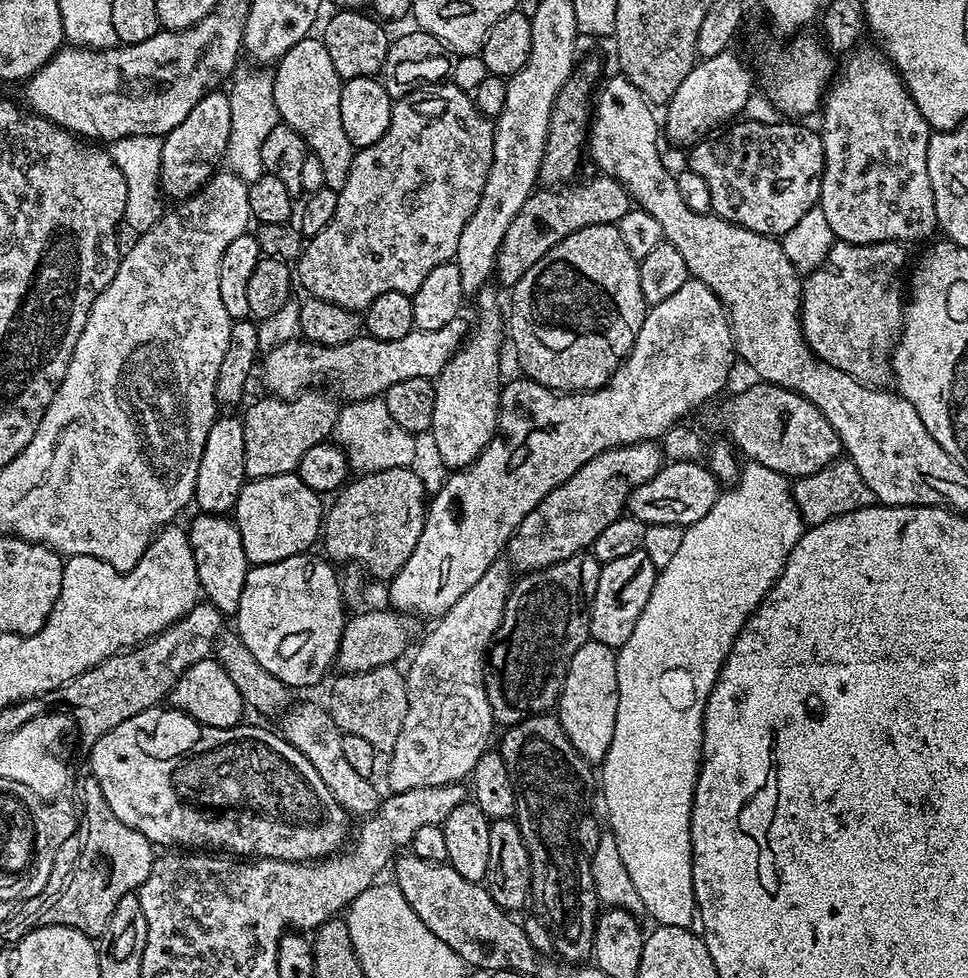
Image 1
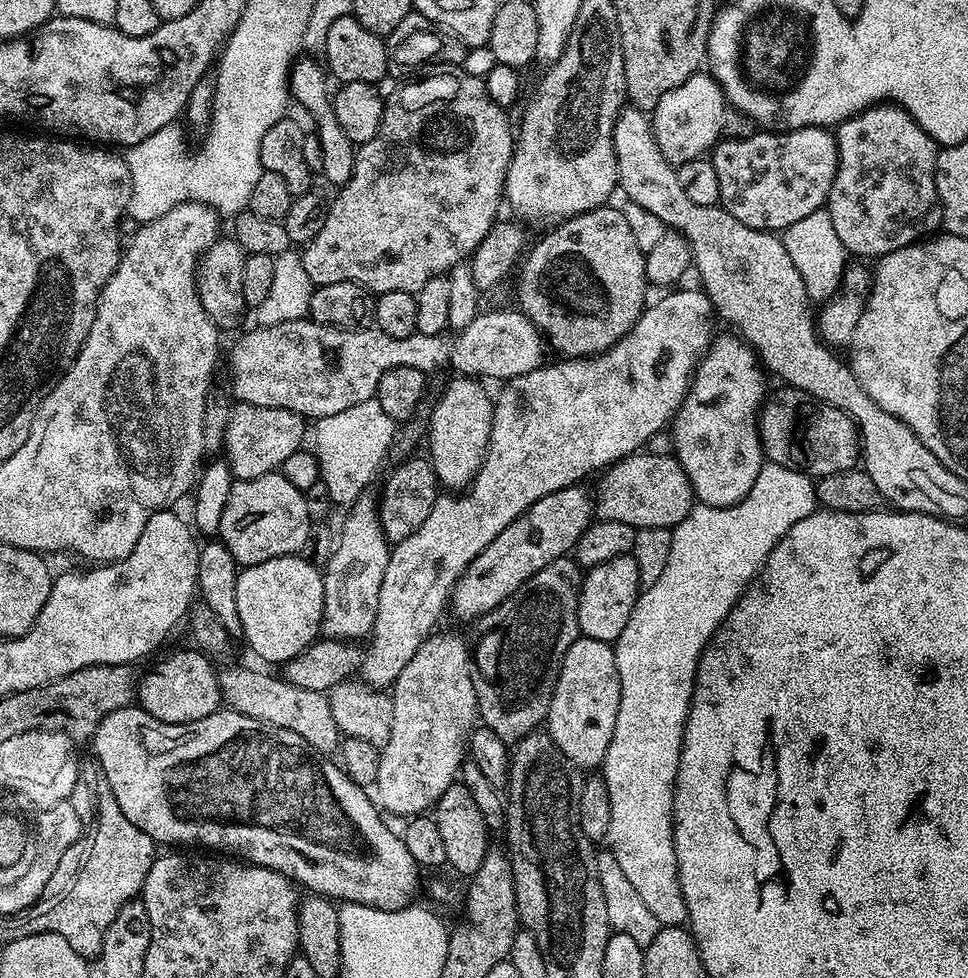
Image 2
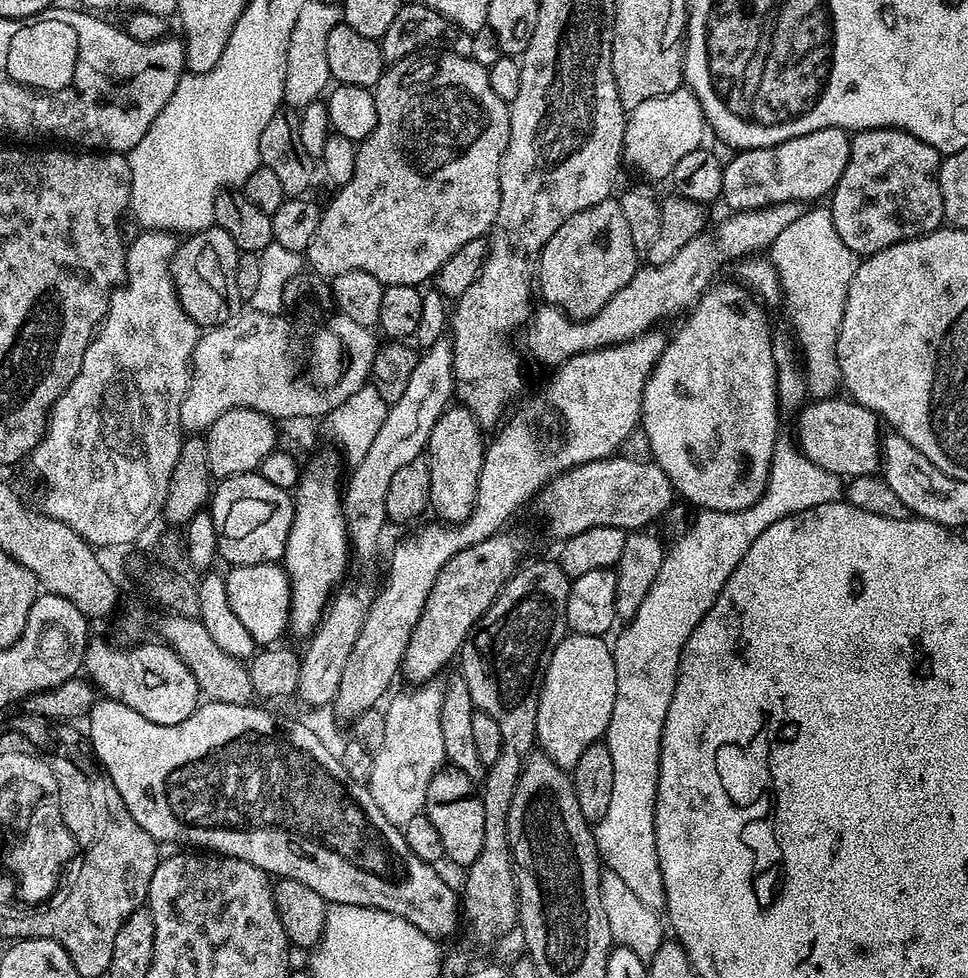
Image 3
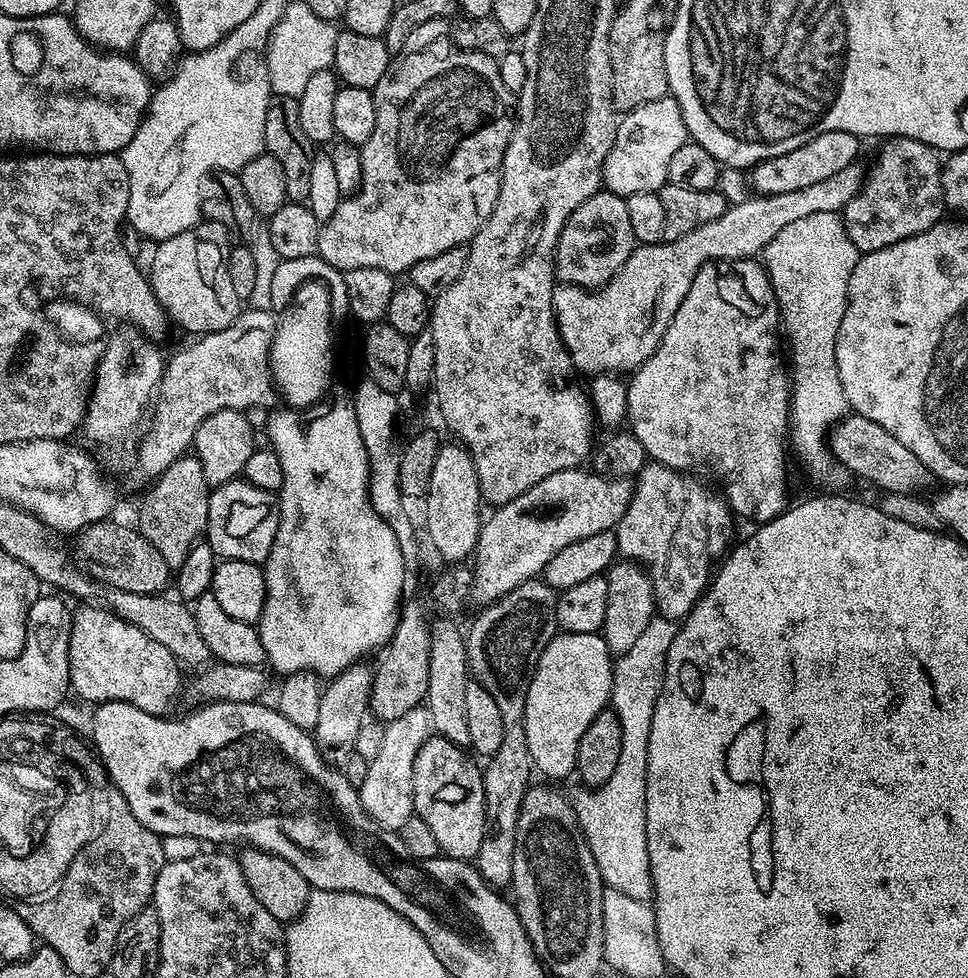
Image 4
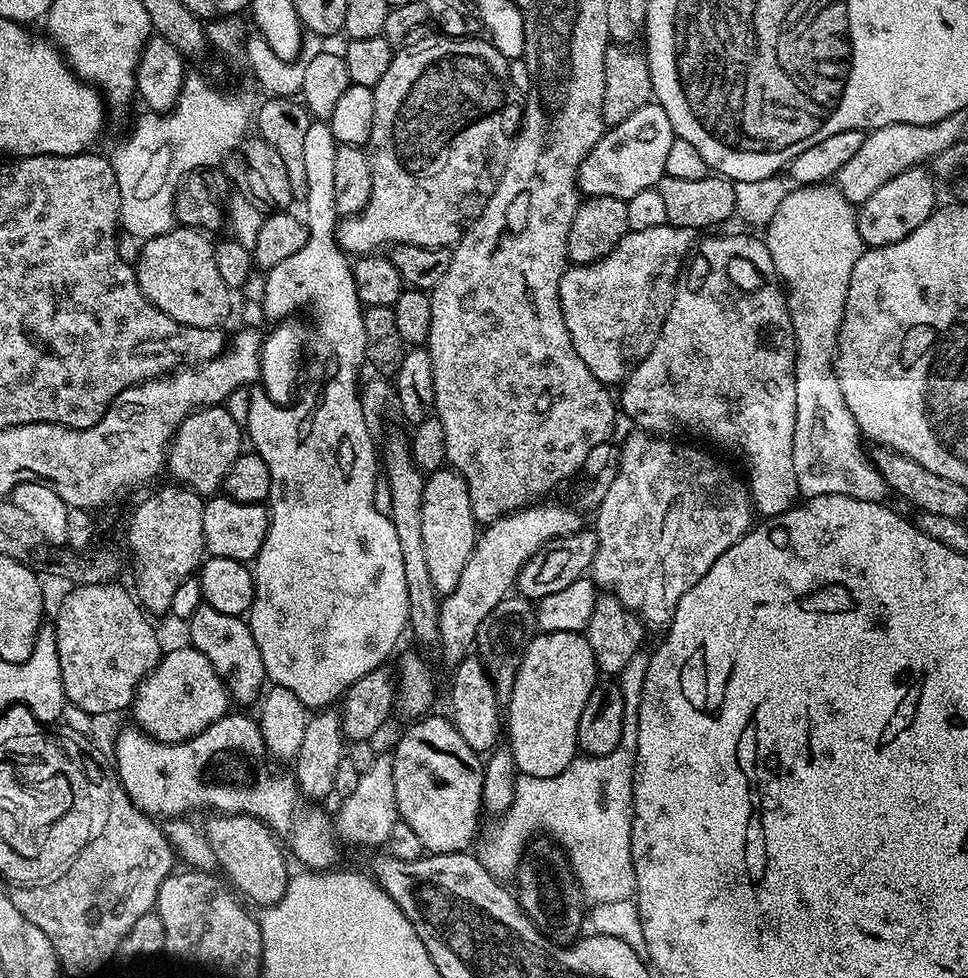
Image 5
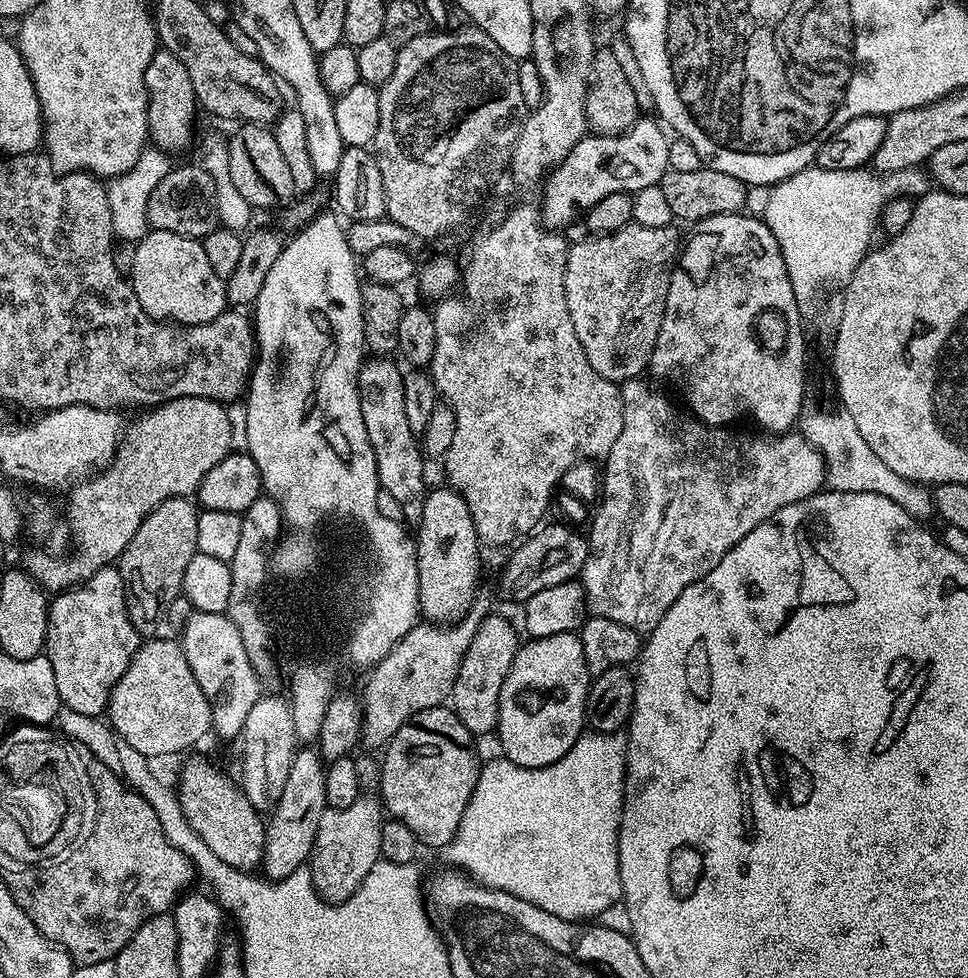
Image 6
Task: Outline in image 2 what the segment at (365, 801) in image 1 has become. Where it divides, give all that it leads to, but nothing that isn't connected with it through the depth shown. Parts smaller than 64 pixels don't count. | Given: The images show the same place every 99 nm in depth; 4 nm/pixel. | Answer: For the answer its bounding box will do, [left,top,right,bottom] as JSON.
[218,668,342,754]

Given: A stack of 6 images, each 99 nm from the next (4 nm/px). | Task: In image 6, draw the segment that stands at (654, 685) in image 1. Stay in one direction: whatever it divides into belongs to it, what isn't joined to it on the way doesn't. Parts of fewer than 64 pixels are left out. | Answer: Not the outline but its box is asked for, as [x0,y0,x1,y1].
[442,730,628,922]

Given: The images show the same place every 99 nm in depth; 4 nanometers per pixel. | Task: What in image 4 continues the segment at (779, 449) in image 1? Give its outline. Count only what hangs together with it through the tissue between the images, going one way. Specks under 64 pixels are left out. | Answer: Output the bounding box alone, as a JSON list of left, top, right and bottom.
[828,414,934,494]

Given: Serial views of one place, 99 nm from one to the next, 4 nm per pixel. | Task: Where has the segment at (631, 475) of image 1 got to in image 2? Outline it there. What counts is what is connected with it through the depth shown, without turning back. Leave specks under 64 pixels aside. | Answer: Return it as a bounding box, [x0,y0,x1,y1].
[450,486,594,620]

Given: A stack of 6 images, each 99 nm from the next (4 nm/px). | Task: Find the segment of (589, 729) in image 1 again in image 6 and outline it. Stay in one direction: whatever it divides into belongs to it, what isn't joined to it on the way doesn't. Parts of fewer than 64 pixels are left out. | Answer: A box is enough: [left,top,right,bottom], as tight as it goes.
[494,632,590,768]

